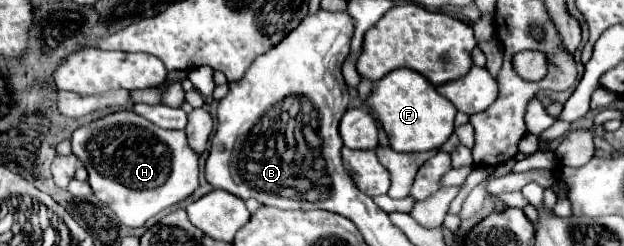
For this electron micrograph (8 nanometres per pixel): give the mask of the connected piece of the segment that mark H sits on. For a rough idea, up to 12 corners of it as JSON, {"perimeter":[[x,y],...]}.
{"perimeter":[[134,111],[76,129],[72,153],[126,227],[198,189],[184,131]]}

